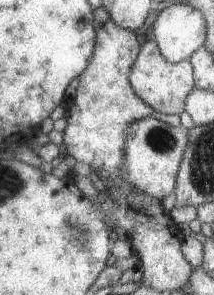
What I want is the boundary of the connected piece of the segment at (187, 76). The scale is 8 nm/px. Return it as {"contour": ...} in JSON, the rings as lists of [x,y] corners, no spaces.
{"contour":[[[153,40],[143,43],[144,45],[139,46],[138,57],[131,66],[131,88],[152,111],[165,115],[180,115],[184,111],[186,96],[194,89],[194,68],[188,59],[178,63],[168,63],[158,50],[158,44]]]}

